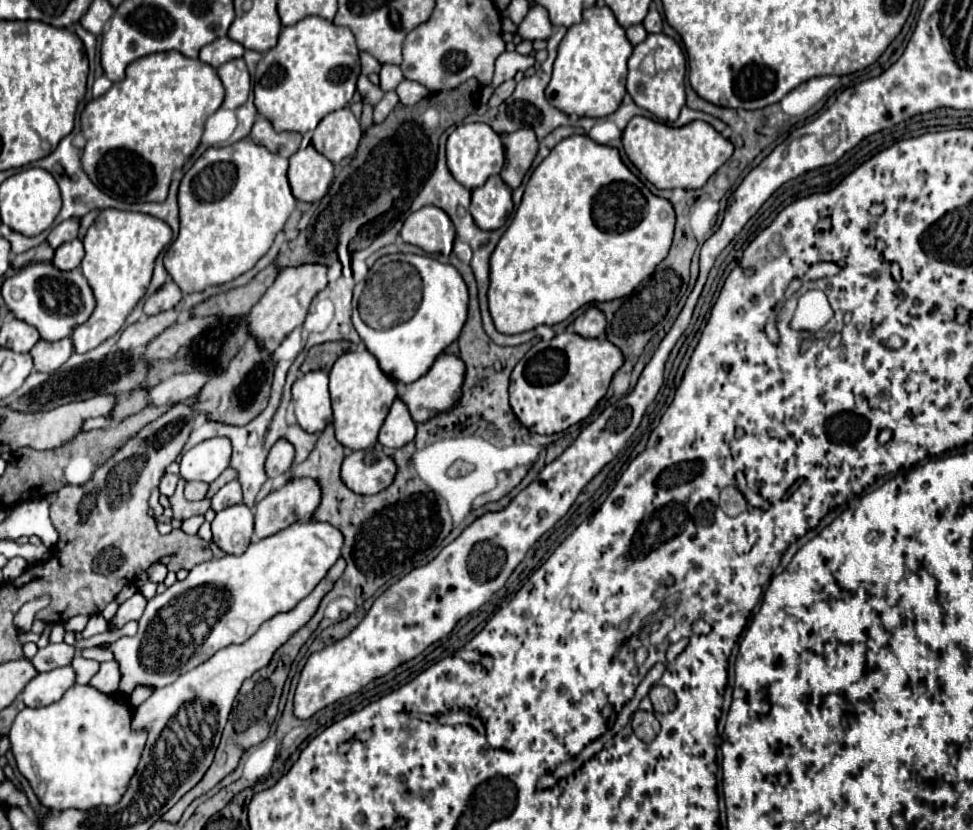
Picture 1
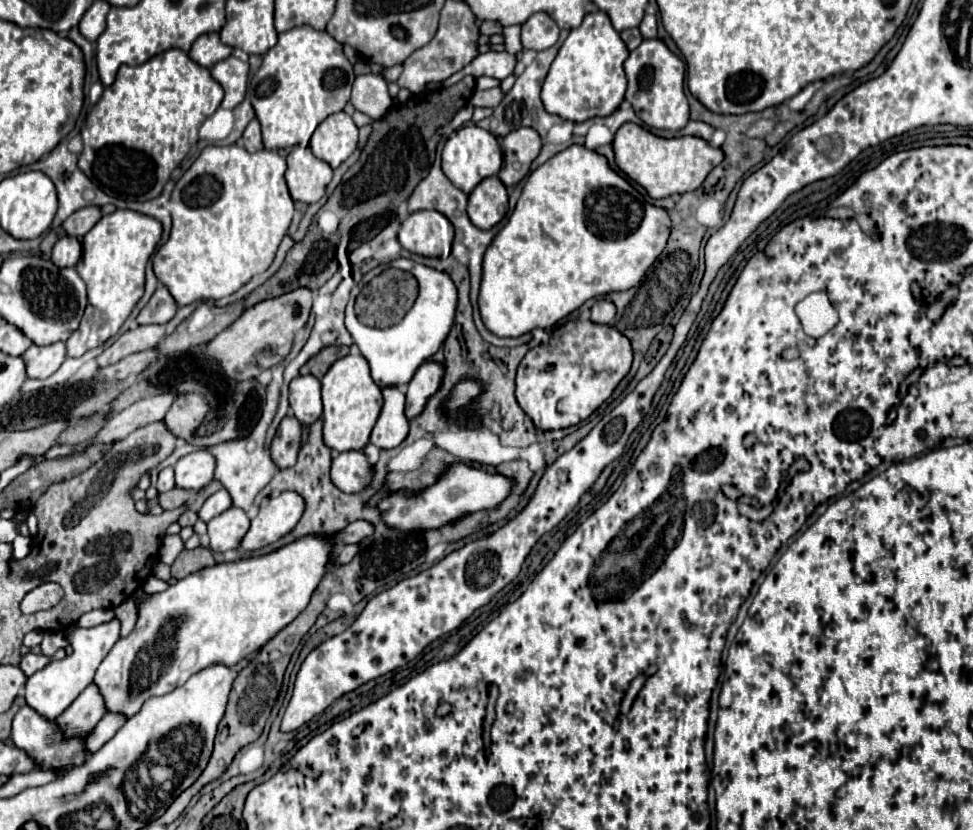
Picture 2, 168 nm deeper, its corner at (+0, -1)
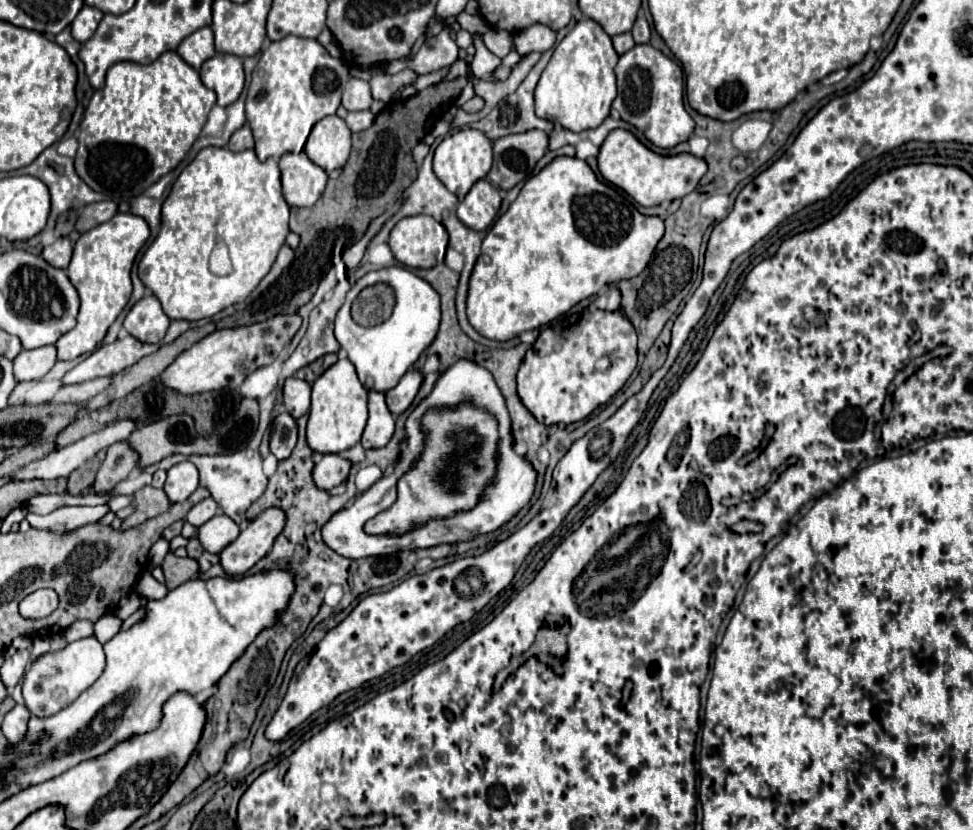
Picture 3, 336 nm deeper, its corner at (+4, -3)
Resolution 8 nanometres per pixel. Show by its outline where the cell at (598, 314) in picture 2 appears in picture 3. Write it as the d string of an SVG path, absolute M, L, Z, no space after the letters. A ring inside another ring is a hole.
M611 284L603 292L599 292L597 298L595 298L595 306L601 308L601 310L611 310L611 312L619 310L621 308L621 292L619 292L619 288L615 284Z

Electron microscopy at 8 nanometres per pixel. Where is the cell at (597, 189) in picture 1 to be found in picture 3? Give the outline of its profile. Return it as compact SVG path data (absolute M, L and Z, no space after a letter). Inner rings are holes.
M559 156L551 164L547 164L537 176L531 176L525 182L525 186L521 188L519 196L509 206L509 210L487 232L487 236L485 236L485 240L481 244L481 254L479 254L479 258L475 262L475 268L471 272L471 278L469 278L469 294L467 294L467 316L469 316L469 322L473 324L473 328L477 328L477 332L481 332L481 336L485 336L489 340L499 340L499 342L511 340L511 338L519 336L525 330L541 328L541 326L553 322L555 318L563 316L565 312L569 312L577 302L581 302L581 300L585 300L589 296L595 296L597 292L605 290L609 284L615 284L615 282L621 282L621 280L627 280L627 278L633 278L633 276L641 274L645 270L645 266L647 266L657 242L661 240L663 230L665 228L663 228L663 220L661 218L639 214L635 204L633 204L633 200L631 198L623 198L623 192L619 192L617 188L613 188L609 184L601 184L587 162L583 162L579 158Z

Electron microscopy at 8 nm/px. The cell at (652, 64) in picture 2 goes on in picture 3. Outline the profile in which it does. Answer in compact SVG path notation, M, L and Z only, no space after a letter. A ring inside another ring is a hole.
M639 44L619 58L615 74L617 98L611 108L619 112L621 120L635 126L653 146L659 148L673 148L689 140L695 124L683 104L683 70L679 64L651 44Z

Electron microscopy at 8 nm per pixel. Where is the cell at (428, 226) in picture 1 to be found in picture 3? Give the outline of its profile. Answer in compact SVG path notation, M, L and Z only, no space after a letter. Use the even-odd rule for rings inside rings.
M409 216L395 224L389 234L389 248L399 264L409 268L433 268L444 261L449 236L440 222L431 216Z

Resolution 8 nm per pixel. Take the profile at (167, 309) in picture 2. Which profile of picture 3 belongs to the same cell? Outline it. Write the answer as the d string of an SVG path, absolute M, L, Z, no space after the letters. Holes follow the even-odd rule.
M147 294L127 312L123 328L141 342L159 344L169 328L169 318L165 316L161 302L153 294Z

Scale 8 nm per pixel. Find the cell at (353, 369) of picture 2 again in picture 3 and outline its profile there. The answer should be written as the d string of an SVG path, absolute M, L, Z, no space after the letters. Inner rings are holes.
M339 358L325 370L311 388L311 408L307 420L307 444L319 454L339 454L361 440L367 422L367 390L357 378L355 366L349 358Z

